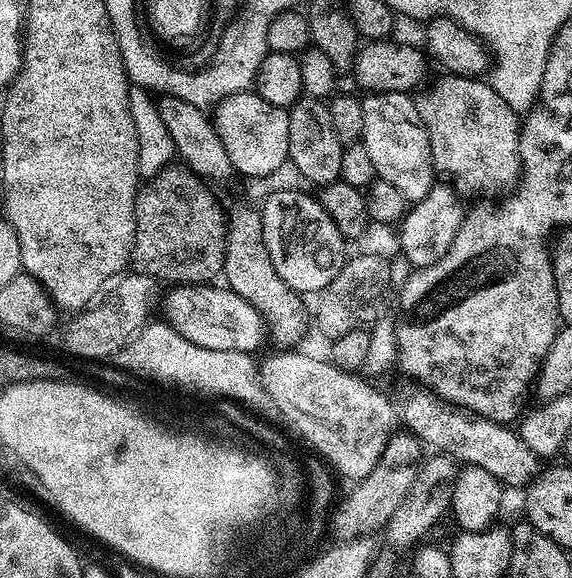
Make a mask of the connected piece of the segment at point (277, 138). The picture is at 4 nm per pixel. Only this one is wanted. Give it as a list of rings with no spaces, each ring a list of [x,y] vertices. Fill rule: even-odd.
[[[256,91],[225,97],[213,111],[217,134],[234,172],[247,177],[267,177],[288,162],[289,121],[288,110],[268,103]]]

